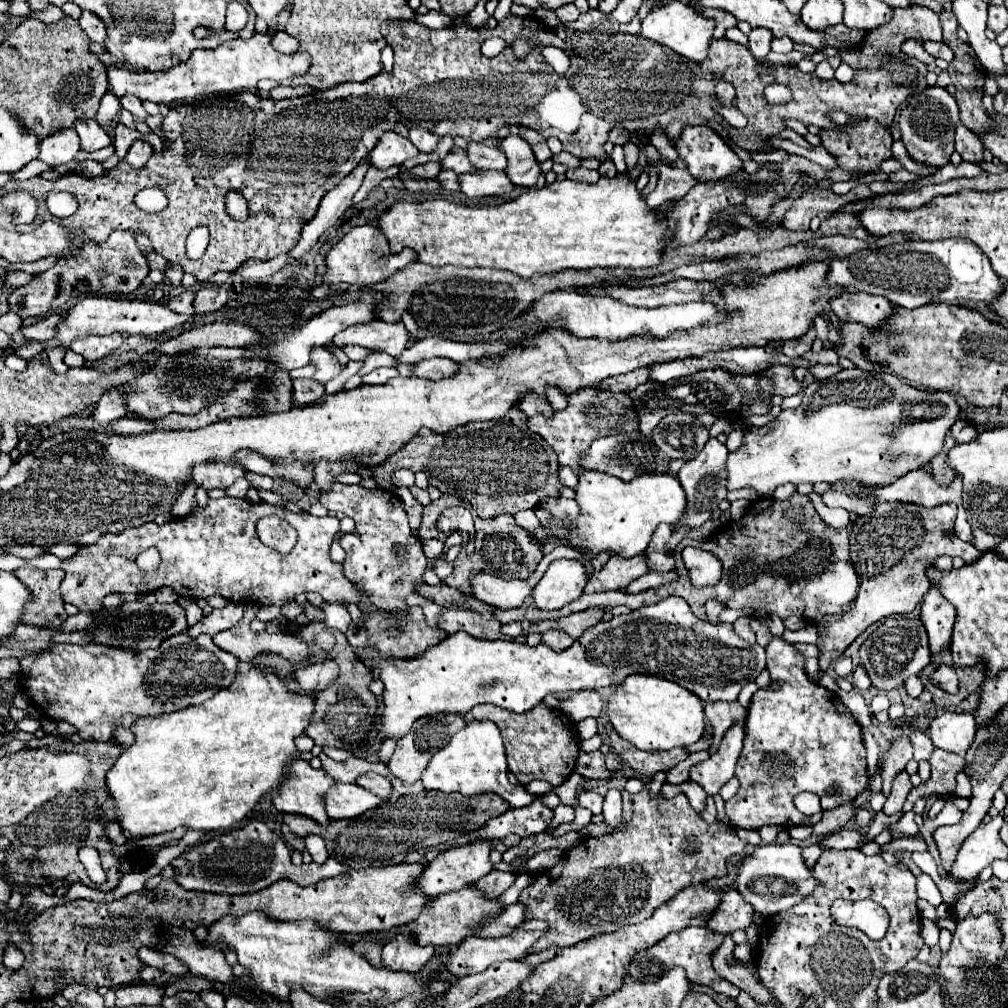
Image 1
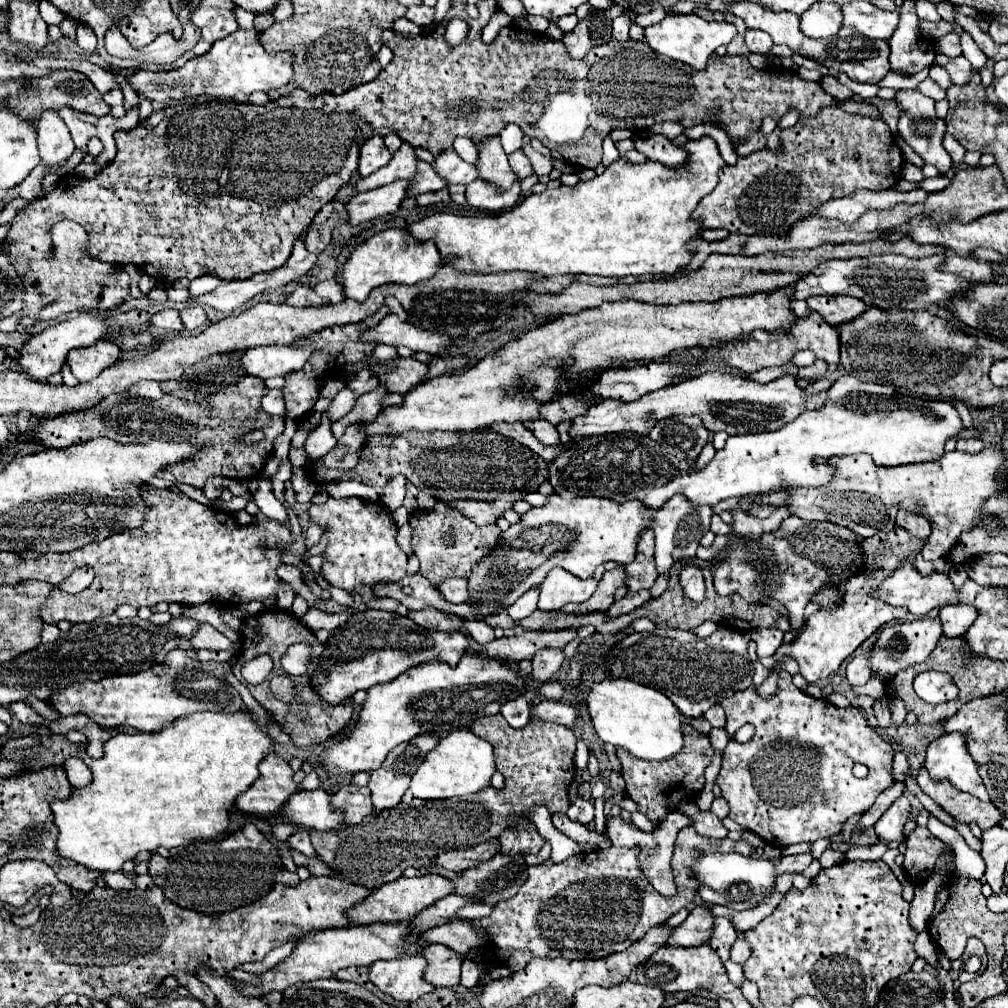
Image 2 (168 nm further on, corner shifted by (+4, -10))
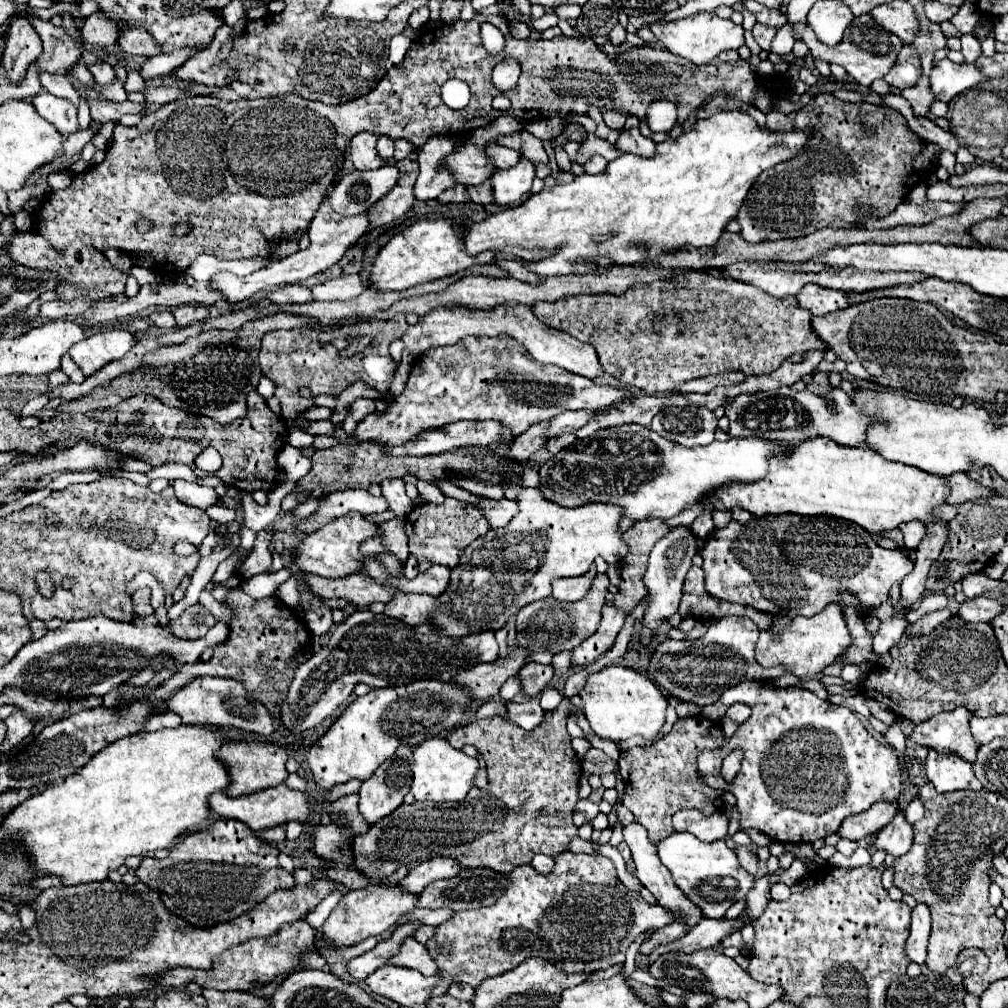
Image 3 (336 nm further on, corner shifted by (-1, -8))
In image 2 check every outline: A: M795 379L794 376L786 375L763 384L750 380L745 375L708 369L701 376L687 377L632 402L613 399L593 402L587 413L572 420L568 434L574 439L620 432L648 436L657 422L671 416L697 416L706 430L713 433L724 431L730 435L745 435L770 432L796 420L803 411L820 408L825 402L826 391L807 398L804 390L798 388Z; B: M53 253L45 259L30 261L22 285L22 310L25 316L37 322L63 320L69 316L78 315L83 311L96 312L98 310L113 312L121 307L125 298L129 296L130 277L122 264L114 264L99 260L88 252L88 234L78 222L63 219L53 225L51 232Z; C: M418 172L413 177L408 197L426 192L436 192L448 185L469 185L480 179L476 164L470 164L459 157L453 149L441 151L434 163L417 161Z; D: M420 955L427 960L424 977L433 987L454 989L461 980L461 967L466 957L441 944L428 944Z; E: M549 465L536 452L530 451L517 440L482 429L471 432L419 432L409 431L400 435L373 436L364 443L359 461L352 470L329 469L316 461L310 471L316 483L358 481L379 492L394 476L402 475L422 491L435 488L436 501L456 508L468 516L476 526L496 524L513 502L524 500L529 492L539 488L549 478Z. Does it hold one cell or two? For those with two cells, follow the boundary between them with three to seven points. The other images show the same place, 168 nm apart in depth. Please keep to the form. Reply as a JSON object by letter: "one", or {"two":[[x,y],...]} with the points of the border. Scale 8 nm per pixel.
{"A":"one","B":"one","C":{"two":[[432,164],[433,168],[448,184]]},"D":"one","E":"one"}

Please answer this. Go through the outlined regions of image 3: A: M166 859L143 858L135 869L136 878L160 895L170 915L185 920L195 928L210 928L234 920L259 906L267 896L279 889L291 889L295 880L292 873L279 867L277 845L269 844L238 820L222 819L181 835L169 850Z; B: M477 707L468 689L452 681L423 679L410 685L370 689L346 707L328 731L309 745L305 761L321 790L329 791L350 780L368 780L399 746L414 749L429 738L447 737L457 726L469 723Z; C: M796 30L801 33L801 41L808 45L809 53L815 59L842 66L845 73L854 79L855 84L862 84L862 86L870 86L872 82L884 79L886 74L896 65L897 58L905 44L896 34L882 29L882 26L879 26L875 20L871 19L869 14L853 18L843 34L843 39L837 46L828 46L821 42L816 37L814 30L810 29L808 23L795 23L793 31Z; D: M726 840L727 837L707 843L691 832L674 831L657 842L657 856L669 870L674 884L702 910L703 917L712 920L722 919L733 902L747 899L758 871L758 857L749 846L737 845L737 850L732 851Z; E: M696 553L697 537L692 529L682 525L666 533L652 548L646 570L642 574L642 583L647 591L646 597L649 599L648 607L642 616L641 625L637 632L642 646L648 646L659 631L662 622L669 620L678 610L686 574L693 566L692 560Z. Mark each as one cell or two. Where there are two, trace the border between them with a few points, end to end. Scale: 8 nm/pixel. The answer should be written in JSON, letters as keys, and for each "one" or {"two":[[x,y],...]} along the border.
{"A":"one","B":"one","C":"one","D":{"two":[[736,851],[736,857],[740,864],[754,876]]},"E":"one"}

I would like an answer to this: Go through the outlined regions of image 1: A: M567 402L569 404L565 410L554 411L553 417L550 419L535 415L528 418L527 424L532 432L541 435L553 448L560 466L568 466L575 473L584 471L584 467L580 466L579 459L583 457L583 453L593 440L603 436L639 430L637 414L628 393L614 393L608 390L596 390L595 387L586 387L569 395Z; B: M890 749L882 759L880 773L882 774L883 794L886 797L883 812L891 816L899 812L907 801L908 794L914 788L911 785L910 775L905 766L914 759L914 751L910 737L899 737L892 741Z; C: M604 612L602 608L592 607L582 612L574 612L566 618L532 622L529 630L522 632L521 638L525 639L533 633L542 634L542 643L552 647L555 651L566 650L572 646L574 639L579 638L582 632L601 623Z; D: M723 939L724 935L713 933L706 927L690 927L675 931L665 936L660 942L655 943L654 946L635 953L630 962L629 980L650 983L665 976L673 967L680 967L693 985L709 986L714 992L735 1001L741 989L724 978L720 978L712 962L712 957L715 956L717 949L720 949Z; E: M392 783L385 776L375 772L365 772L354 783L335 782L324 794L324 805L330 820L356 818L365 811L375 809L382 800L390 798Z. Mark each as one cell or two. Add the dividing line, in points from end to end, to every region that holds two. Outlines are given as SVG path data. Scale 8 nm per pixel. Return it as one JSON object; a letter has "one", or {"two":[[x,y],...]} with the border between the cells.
{"A":"one","B":{"two":[[904,770],[902,769],[894,777],[887,797]]},"C":{"two":[[542,635],[549,628],[554,628],[564,631],[573,639]]},"D":"one","E":{"two":[[354,783],[368,790],[382,799]]}}

